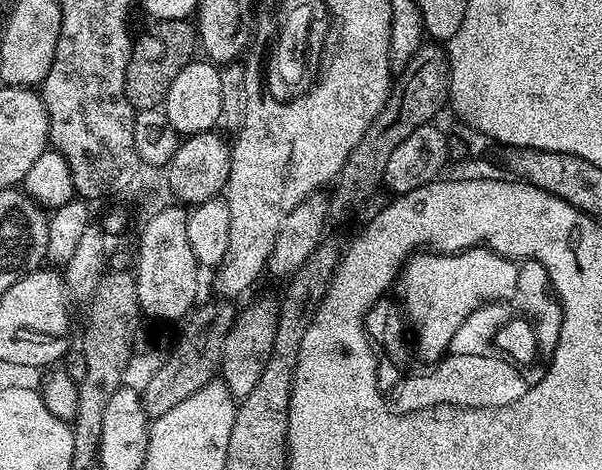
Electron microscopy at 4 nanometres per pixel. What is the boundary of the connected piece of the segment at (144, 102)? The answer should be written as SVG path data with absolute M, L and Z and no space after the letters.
M167 19L166 21L154 20L153 26L142 35L141 38L132 42L129 51L129 62L127 63L127 75L125 76L125 94L135 111L142 109L155 109L164 102L171 83L175 83L175 75L187 67L189 61L194 60L199 49L199 38L192 20Z

